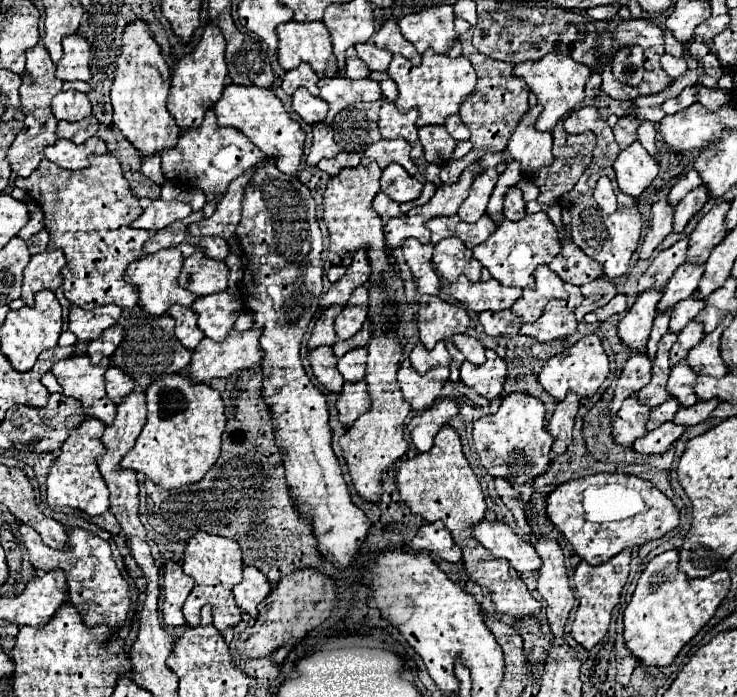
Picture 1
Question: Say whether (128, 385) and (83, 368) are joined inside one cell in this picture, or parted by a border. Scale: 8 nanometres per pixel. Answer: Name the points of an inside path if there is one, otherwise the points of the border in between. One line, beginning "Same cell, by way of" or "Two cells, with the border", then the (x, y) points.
Two cells, with the border (112, 364), (104, 374), (105, 389), (107, 395), (109, 396), (109, 399), (112, 400), (112, 402), (114, 402), (114, 404), (116, 405)

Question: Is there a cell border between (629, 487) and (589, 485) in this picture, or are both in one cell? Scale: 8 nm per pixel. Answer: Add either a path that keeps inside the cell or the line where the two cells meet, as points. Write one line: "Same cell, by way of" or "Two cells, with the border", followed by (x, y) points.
Same cell, by way of (590, 487)

